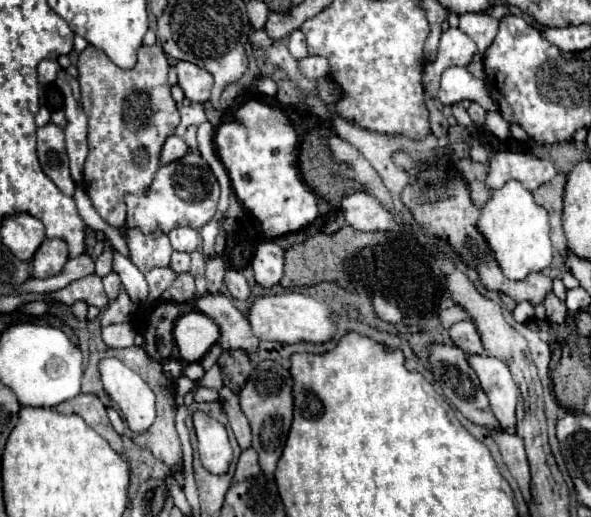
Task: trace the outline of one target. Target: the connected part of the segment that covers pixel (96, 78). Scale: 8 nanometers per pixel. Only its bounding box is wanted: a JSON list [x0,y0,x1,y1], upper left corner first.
[77,44,179,274]

